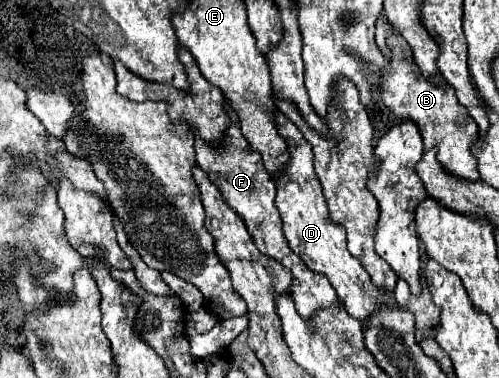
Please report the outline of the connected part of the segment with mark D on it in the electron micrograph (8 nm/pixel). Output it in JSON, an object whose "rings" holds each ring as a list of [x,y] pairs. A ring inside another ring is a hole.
{"rings":[[[276,111],[276,129],[282,135],[282,139],[288,145],[290,151],[290,159],[286,161],[280,177],[274,179],[276,183],[276,207],[280,209],[280,219],[282,219],[282,229],[284,229],[284,237],[290,245],[290,249],[306,263],[308,269],[322,273],[330,279],[332,287],[336,289],[338,297],[342,297],[342,303],[346,305],[346,311],[366,323],[370,313],[374,313],[378,307],[396,303],[392,293],[386,293],[382,289],[378,289],[376,285],[372,285],[370,275],[366,273],[366,269],[362,267],[362,263],[350,255],[348,247],[346,247],[346,231],[332,223],[328,217],[328,207],[322,195],[322,187],[320,181],[314,173],[312,167],[312,147],[310,143],[302,137],[302,133],[298,131],[298,127],[286,119],[280,111]]]}

